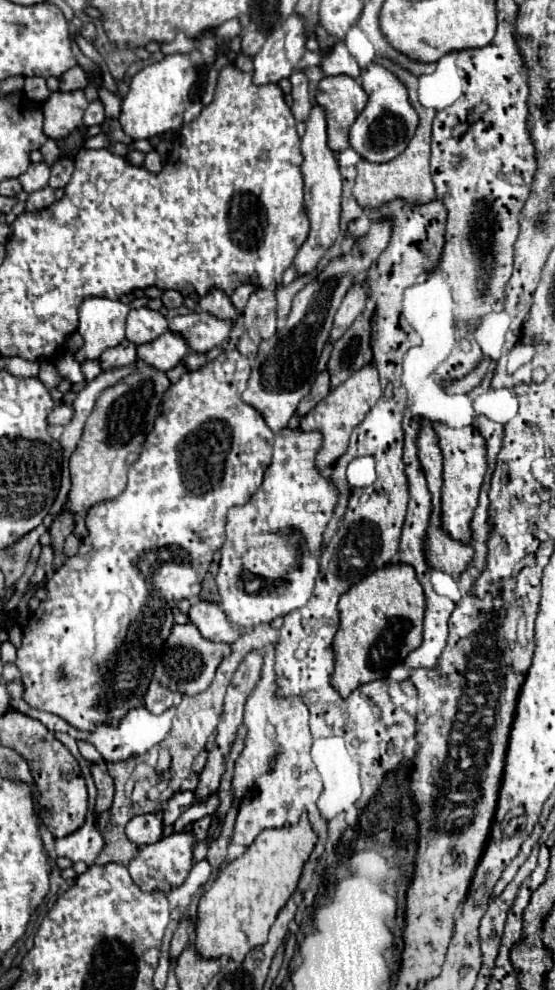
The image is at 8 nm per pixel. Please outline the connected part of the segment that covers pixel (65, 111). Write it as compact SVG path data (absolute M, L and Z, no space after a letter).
M81 89L51 93L43 105L45 135L51 139L67 137L75 127L79 127L83 123L83 113L85 113L87 105L89 105L89 101Z

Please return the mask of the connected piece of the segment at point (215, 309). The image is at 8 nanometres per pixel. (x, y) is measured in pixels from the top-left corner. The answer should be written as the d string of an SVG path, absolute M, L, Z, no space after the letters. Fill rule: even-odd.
M215 287L209 289L209 293L201 297L199 307L213 313L215 317L229 317L229 321L237 319L237 309L235 309L231 297L225 291L215 289Z

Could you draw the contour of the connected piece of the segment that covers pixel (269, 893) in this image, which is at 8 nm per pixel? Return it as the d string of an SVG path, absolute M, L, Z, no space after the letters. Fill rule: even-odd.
M303 813L295 825L263 831L241 857L227 863L199 901L199 923L195 929L195 949L199 955L207 959L225 955L241 963L253 947L263 945L279 911L297 889L315 843L317 833L309 823L307 813Z

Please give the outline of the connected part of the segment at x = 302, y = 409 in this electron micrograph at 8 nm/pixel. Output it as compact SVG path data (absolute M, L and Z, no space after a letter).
M321 371L321 373L317 375L317 381L313 383L313 393L309 393L309 397L305 397L305 401L301 401L301 405L299 405L297 413L299 413L299 415L309 413L317 403L321 403L321 401L327 397L327 393L329 393L329 391L331 391L329 371Z

